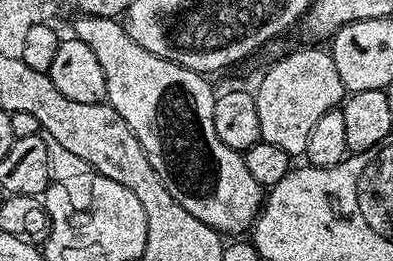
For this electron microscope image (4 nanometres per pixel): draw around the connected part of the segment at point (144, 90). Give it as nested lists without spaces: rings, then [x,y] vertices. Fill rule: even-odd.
[[[112,17],[76,18],[72,36],[78,41],[87,43],[95,59],[99,59],[99,67],[103,67],[103,79],[107,79],[107,103],[135,131],[135,139],[143,147],[147,159],[151,159],[151,167],[155,167],[155,175],[163,179],[167,191],[175,195],[175,203],[183,207],[183,211],[191,211],[195,219],[207,223],[222,235],[245,235],[252,230],[263,204],[263,187],[255,183],[251,171],[247,171],[244,156],[238,150],[227,147],[219,135],[215,135],[215,103],[217,97],[208,85],[206,78],[182,65],[171,63],[159,55],[151,55],[147,47],[139,47],[135,39],[131,39],[128,28],[120,20]]]

